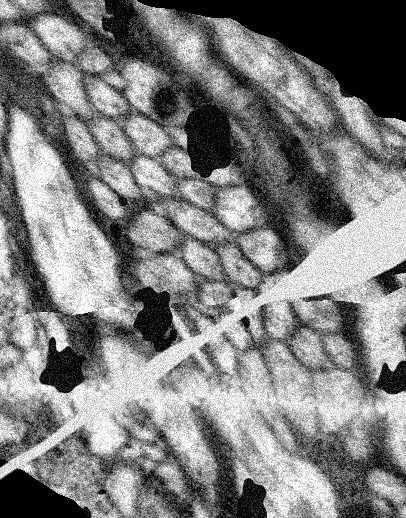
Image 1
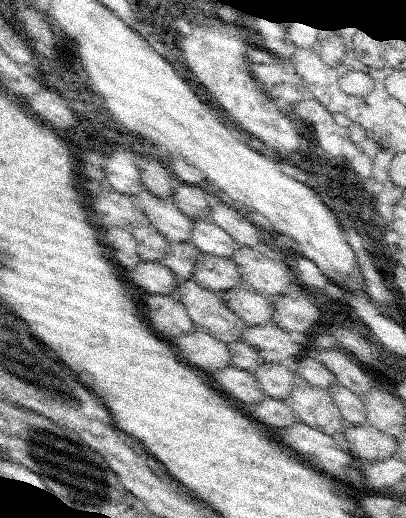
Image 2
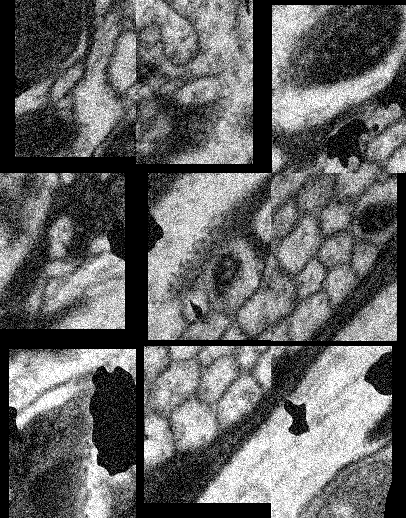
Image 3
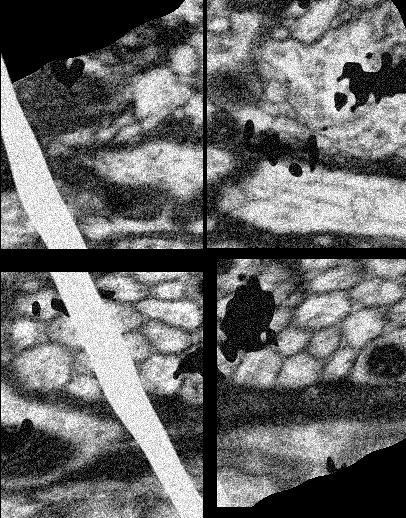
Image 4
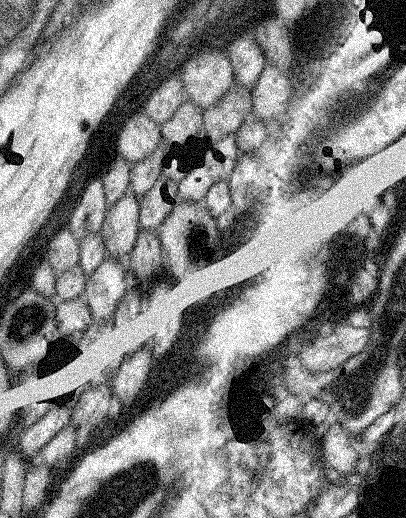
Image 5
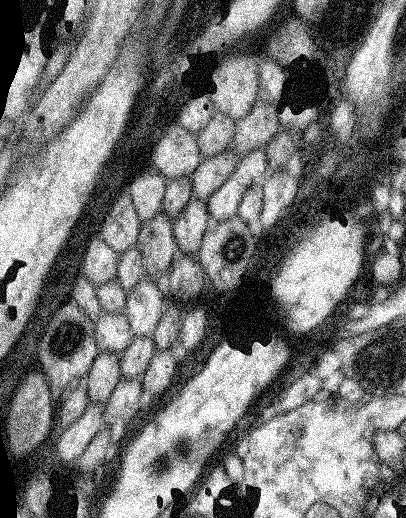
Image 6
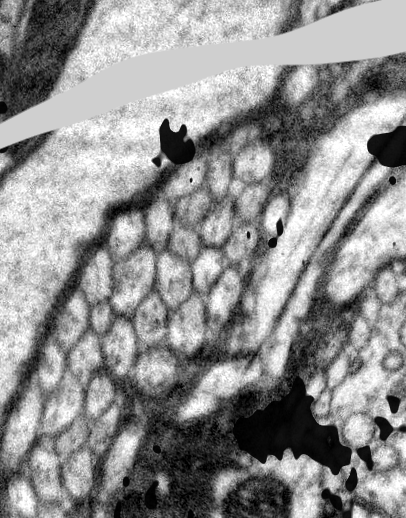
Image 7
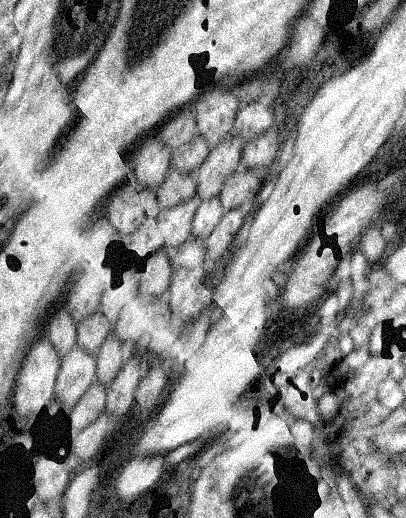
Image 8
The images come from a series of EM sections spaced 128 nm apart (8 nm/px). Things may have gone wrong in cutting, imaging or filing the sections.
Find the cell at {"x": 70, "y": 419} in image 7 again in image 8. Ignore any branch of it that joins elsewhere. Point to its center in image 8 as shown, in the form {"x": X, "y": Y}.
{"x": 78, "y": 372}

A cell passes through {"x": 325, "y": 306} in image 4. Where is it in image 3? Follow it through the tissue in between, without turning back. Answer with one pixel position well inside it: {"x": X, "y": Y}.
{"x": 302, "y": 241}

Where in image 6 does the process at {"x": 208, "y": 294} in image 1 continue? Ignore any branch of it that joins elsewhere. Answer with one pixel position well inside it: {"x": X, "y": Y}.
{"x": 253, "y": 169}

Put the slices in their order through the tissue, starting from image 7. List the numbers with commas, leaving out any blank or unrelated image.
7, 2, 8, 1, 4, 6, 5, 3

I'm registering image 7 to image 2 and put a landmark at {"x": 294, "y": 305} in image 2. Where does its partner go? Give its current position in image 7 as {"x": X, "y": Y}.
{"x": 159, "y": 341}

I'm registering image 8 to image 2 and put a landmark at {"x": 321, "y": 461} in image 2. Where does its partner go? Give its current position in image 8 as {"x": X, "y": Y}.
{"x": 25, "y": 409}

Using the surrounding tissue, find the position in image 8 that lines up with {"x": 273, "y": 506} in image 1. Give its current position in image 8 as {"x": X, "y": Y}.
{"x": 355, "y": 133}

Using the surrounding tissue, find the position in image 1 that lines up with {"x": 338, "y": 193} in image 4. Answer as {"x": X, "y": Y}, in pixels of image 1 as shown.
{"x": 55, "y": 221}

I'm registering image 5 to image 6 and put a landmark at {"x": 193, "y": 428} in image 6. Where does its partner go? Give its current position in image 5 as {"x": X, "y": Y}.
{"x": 158, "y": 461}

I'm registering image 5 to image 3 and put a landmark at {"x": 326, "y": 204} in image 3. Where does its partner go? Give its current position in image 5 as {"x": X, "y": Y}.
{"x": 86, "y": 314}

